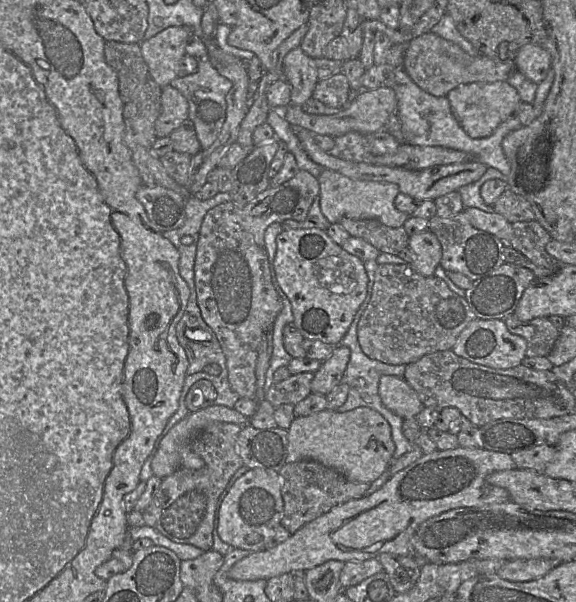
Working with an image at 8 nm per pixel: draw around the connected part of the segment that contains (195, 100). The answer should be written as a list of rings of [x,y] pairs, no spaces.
[[[208,57],[198,59],[197,72],[177,77],[169,85],[176,88],[188,101],[188,119],[195,127],[197,138],[203,150],[210,147],[217,139],[226,118],[226,95],[232,87],[227,78],[221,76]]]

